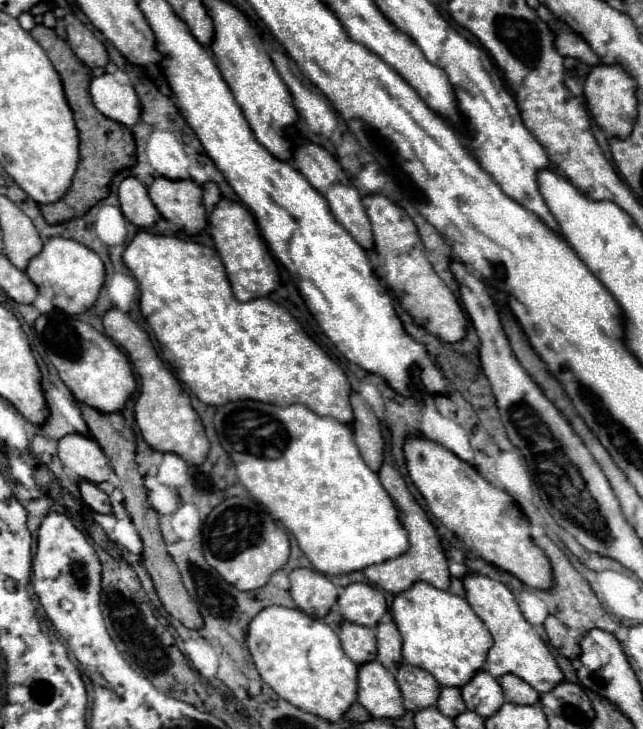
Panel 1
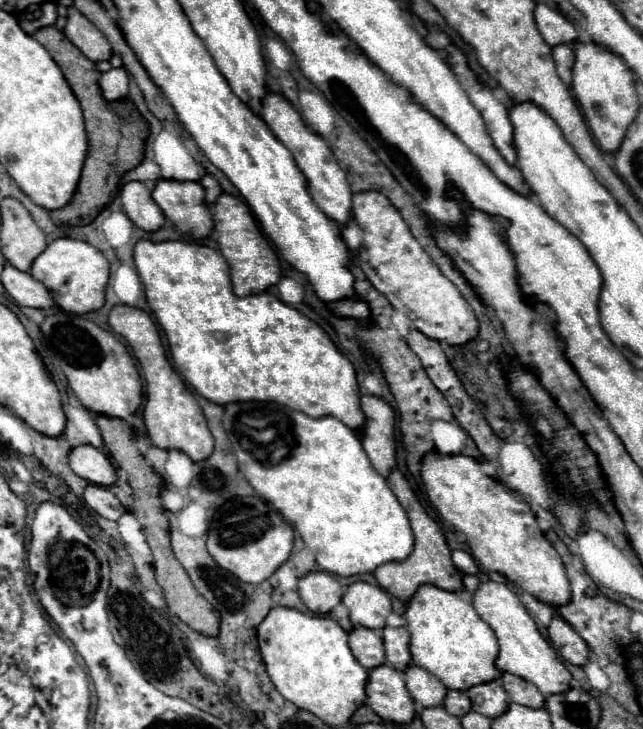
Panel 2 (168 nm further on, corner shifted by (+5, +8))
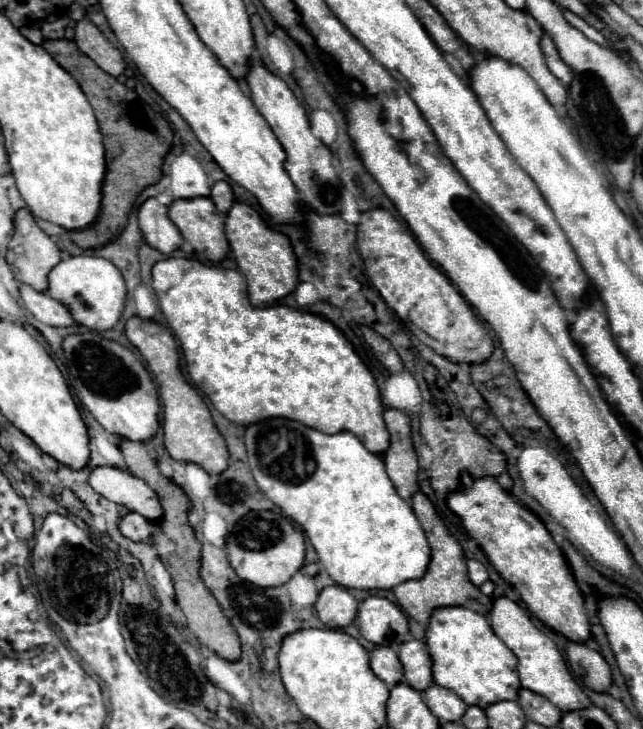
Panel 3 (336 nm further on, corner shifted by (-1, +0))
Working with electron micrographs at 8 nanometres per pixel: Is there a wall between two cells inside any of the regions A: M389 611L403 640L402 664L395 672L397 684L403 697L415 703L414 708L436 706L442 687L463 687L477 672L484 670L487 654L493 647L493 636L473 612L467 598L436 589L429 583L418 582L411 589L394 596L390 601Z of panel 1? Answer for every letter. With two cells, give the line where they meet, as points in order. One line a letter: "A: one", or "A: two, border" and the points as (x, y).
A: two, border (402, 662), (405, 661), (423, 668), (442, 686)

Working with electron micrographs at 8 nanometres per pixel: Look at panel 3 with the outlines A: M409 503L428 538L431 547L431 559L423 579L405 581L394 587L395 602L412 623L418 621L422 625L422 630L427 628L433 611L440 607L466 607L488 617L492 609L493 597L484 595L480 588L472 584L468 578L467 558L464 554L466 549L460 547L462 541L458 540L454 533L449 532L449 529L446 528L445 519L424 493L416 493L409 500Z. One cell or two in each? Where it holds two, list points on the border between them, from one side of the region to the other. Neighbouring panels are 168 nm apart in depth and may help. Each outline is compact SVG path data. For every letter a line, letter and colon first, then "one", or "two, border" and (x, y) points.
A: one

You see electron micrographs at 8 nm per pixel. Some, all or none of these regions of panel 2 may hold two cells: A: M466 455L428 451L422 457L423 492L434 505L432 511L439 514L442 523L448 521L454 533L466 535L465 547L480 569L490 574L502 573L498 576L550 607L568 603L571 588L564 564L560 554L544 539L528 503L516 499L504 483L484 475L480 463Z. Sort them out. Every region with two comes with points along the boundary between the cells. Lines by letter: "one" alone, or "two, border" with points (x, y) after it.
A: one

